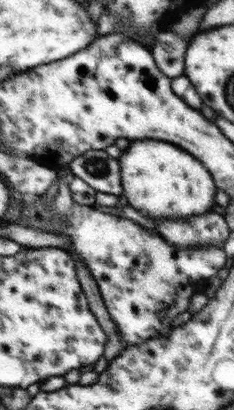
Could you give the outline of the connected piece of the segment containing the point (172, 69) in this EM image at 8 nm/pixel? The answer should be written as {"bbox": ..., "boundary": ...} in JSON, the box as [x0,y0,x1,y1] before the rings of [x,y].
{"bbox":[151,30,188,79],"boundary":[[[162,30],[152,46],[151,53],[155,64],[170,79],[184,73],[184,53],[188,49],[188,41],[188,37],[178,37],[170,30]]]}

